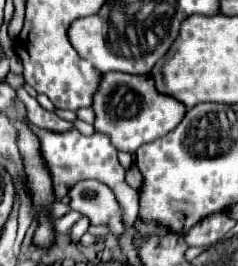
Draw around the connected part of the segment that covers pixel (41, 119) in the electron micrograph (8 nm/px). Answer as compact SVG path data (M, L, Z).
M23 88L17 90L16 93L25 102L27 110L29 110L29 120L37 128L43 128L43 130L49 130L49 132L67 132L67 130L73 130L73 124L71 122L65 122L57 114L43 110L39 106L39 102L35 102L35 98L31 98Z

